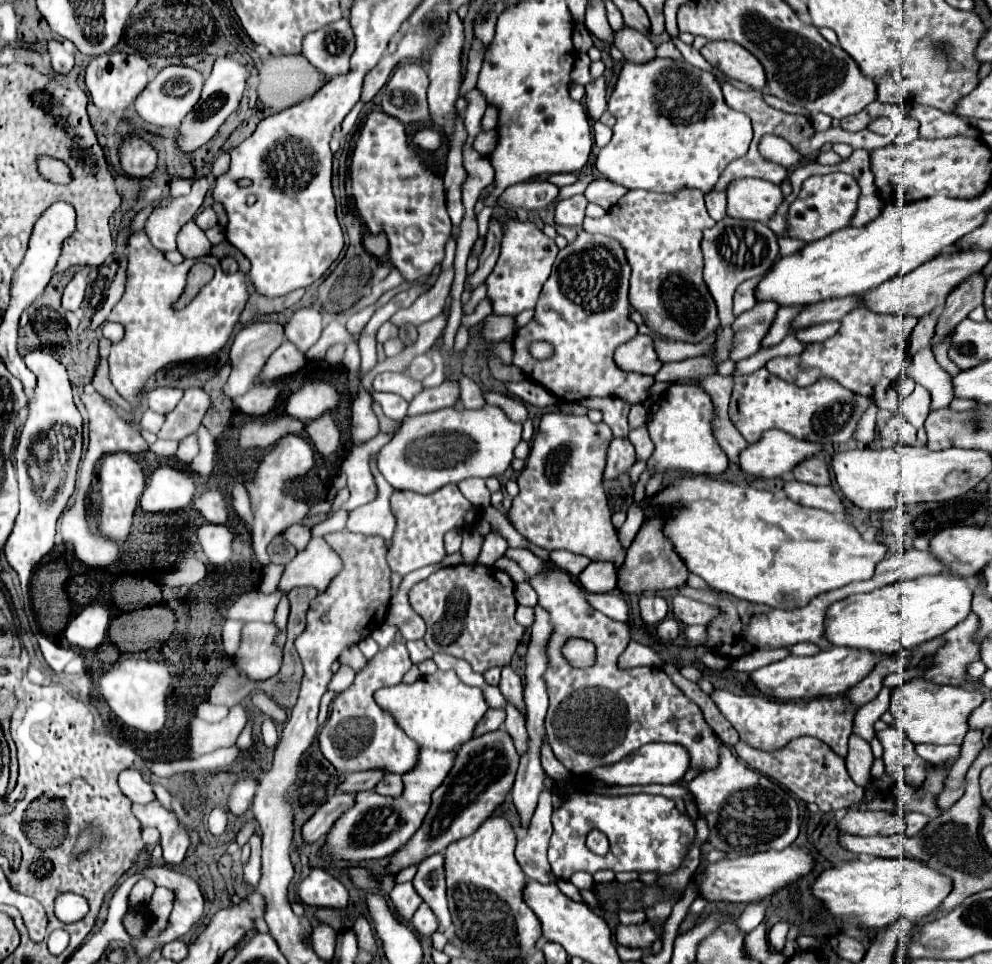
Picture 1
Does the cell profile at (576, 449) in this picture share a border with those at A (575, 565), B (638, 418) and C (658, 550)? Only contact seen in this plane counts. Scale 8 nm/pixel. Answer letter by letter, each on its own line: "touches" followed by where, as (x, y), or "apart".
A: touches (572, 552)
B: apart
C: touches (624, 559)

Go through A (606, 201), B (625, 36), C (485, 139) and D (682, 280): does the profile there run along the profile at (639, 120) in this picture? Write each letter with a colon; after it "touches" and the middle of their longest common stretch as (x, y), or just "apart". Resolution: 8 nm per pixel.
A: touches (616, 183)
B: touches (640, 63)
C: apart
D: touches (668, 192)

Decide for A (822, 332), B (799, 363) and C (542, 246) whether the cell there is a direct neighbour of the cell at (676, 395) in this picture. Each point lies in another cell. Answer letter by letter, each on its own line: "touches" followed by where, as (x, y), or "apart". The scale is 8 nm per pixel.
A: apart
B: apart
C: apart

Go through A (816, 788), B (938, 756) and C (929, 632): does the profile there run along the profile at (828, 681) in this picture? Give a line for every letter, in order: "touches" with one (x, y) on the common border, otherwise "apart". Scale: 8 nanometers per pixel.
A: apart
B: apart
C: touches (856, 648)

